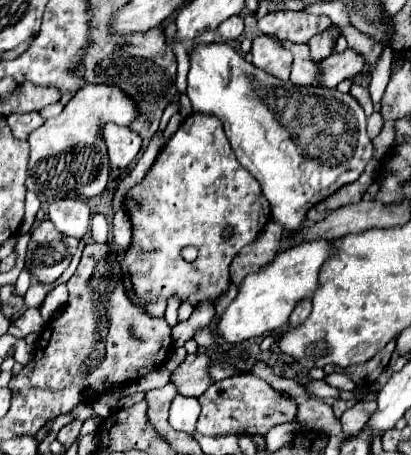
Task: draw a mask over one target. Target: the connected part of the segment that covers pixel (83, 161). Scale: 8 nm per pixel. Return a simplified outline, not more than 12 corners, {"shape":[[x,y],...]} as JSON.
{"shape":[[86,84],[28,136],[26,188],[92,198],[110,172],[102,126],[134,102]]}

